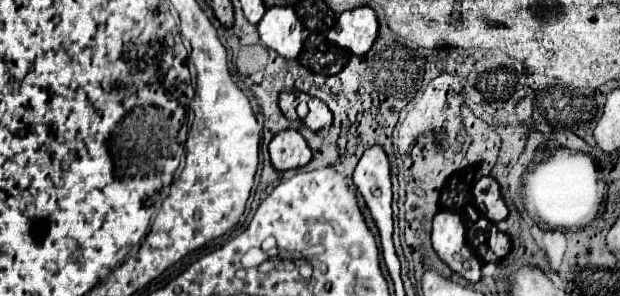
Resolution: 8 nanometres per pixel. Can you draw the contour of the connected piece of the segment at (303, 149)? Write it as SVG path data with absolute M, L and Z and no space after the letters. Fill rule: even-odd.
M286 129L282 133L278 133L270 145L270 159L276 171L288 171L288 169L298 169L304 167L310 159L312 153L304 141L304 137L294 131L294 129Z

